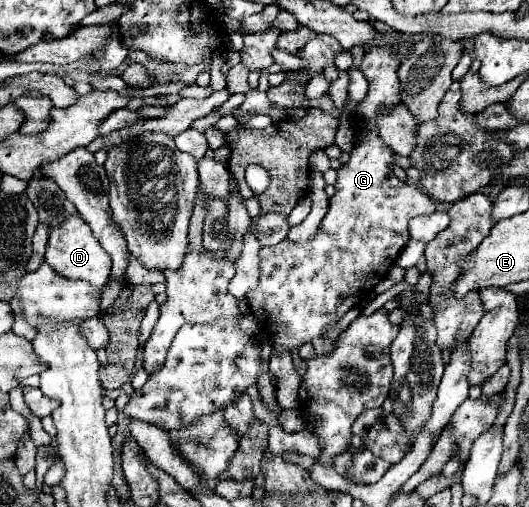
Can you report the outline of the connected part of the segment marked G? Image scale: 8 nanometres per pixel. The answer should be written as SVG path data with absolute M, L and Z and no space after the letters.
M372 47L360 65L360 71L366 75L370 87L368 95L362 103L352 105L346 103L346 109L352 117L362 119L370 133L364 141L356 141L350 161L338 169L338 181L334 185L336 193L330 199L328 213L322 219L322 225L318 227L318 233L314 235L314 241L310 245L286 245L286 239L274 247L262 247L260 249L260 281L258 287L246 295L250 311L254 313L260 329L270 337L272 345L276 349L298 349L304 343L310 343L312 339L324 337L328 329L332 329L346 311L356 307L360 301L364 301L374 287L386 277L388 269L396 265L400 251L408 243L408 223L410 219L418 215L430 215L436 211L434 201L420 191L418 187L412 187L404 181L400 181L392 171L390 165L394 163L392 149L386 147L386 143L380 139L376 129L376 117L382 109L390 109L396 103L400 103L400 81L398 81L398 57L394 51L384 47Z

